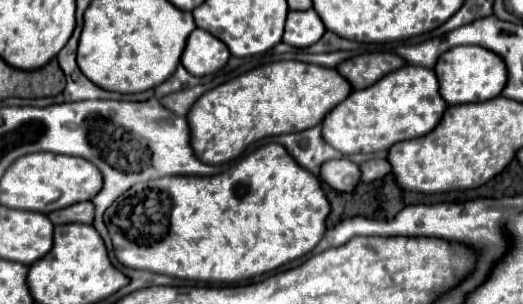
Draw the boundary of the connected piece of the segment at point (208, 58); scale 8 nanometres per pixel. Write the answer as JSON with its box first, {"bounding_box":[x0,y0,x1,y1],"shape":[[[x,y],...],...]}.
{"bounding_box":[181,28,231,76],"shape":[[[195,28],[191,32],[191,36],[187,38],[187,46],[183,50],[181,64],[185,66],[185,70],[189,74],[205,76],[205,74],[213,74],[219,68],[223,68],[227,64],[229,56],[231,54],[229,54],[227,46],[223,46],[223,42],[219,42],[219,38],[215,38],[207,30]]]}

